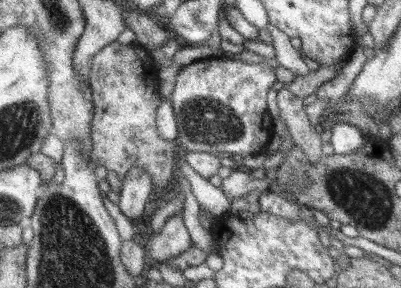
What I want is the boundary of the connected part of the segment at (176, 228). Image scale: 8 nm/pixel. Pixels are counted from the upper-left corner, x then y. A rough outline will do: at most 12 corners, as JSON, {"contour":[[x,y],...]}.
{"contour":[[182,212],[169,217],[147,244],[164,263],[192,247]]}

